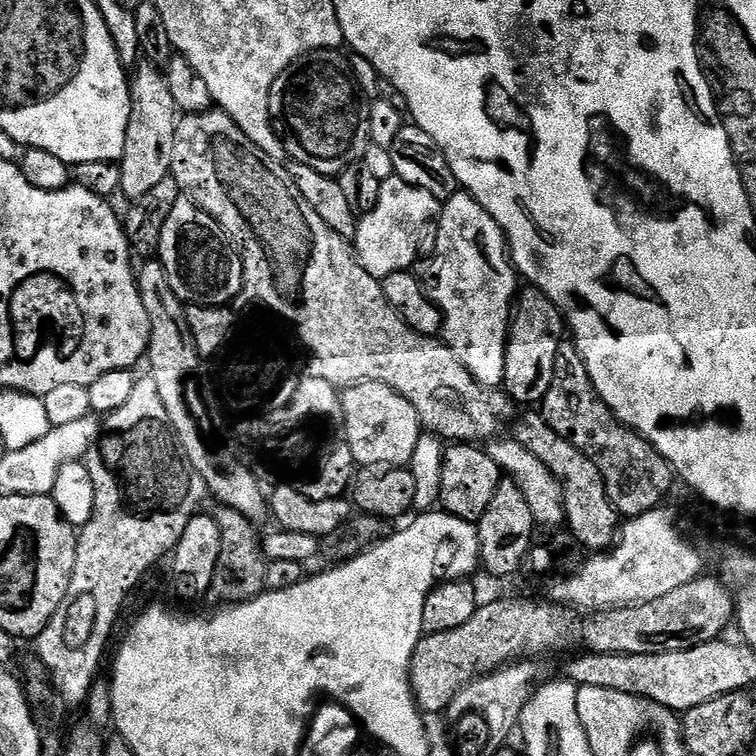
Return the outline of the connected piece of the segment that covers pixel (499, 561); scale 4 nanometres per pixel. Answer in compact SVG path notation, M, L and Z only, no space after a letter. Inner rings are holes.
M501 479L498 490L494 498L490 498L490 506L486 506L486 514L478 522L478 531L480 533L480 562L483 571L488 571L492 576L512 576L520 567L525 567L528 553L534 547L532 535L538 532L538 525L534 514L530 512L530 505L526 503L526 498L522 498L522 490L510 479Z

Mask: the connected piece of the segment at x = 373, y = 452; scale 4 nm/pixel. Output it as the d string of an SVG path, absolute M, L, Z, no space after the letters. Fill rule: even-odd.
M382 382L353 384L343 389L344 419L342 432L345 432L346 443L354 450L357 465L368 470L385 468L402 468L411 465L414 458L414 446L418 446L418 438L422 434L422 425L418 410L402 398L390 386Z

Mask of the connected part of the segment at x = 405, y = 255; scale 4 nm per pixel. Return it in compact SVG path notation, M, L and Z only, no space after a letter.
M391 176L389 180L382 180L378 206L359 217L356 226L356 259L371 276L377 278L409 271L420 252L420 235L428 223L429 227L437 219L441 207L441 201L436 200L434 194L418 190L418 186L410 186L410 182L402 182L402 178Z

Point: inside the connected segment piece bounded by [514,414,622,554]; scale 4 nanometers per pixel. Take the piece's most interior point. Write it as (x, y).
(590, 516)

